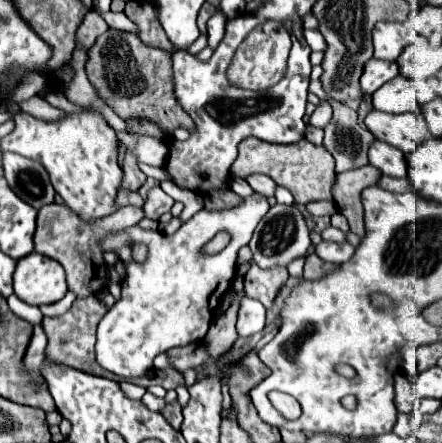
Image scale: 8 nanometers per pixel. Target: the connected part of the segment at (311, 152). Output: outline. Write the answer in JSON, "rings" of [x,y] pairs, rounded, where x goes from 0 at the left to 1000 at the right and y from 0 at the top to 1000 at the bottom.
{"rings":[[[557,309],[538,327],[538,354],[525,368],[529,400],[561,400],[570,391],[597,391],[624,409],[624,418],[647,422],[674,463],[697,463],[706,454],[756,454],[756,359],[733,332],[706,327],[701,318],[679,318],[674,327],[620,327],[575,309]]]}

